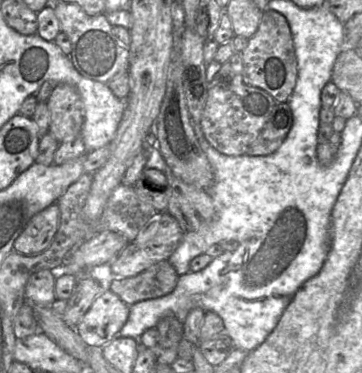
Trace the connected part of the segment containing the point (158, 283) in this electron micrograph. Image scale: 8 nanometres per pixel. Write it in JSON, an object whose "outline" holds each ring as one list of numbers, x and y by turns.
{"outline":[[163,260,134,277,105,276,108,290,131,306,137,302,170,294,176,287,179,275,169,260]]}

